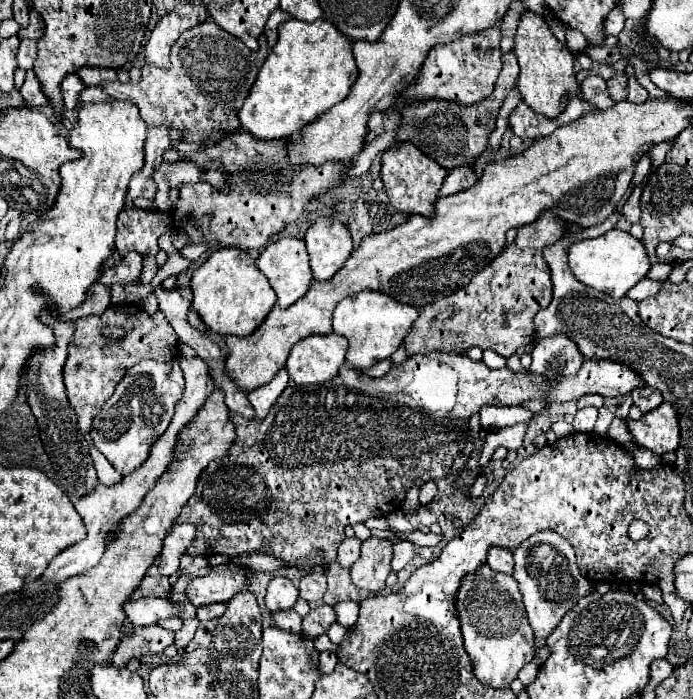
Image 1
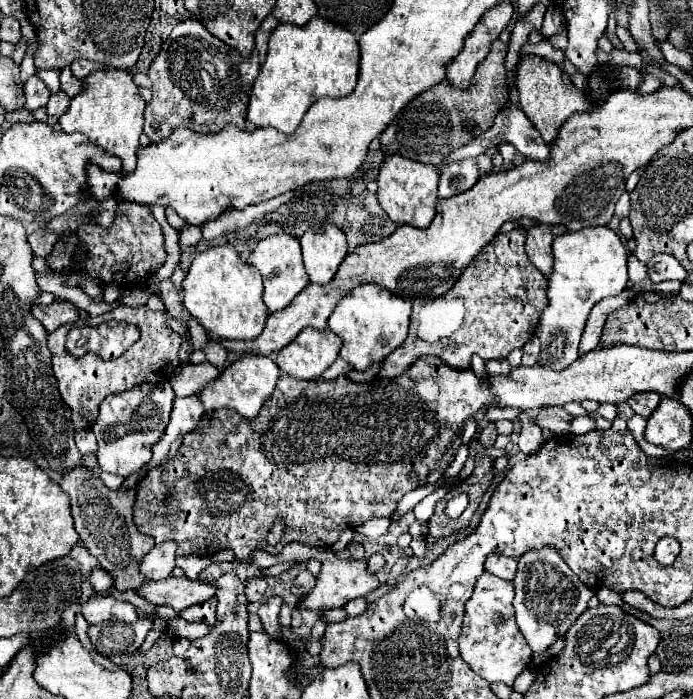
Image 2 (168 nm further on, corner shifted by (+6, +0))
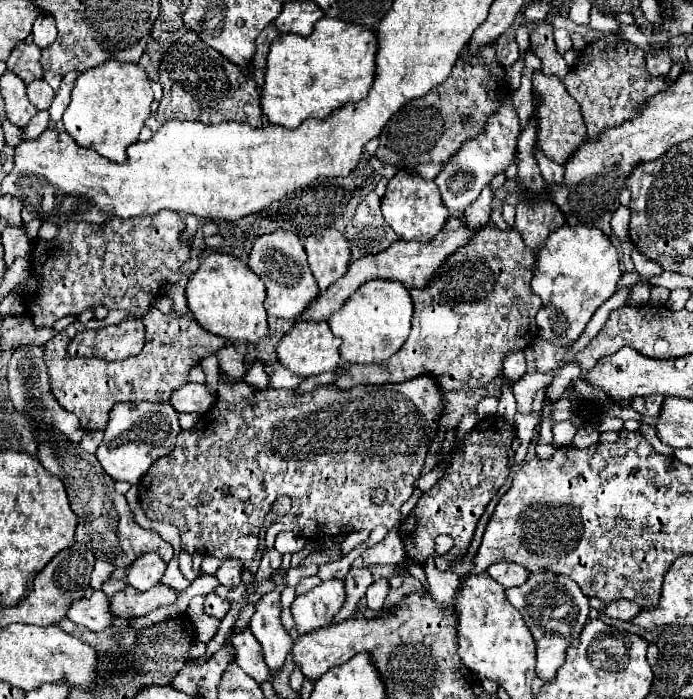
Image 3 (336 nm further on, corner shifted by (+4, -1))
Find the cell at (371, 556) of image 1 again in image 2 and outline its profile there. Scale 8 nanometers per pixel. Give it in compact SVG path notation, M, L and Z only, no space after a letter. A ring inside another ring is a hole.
M288 544L282 554L274 554L278 556L278 562L291 562L299 561L301 559L318 558L322 562L322 570L316 578L316 586L312 592L308 592L308 596L304 596L298 604L306 606L306 608L312 608L312 610L328 610L328 608L342 608L346 602L354 600L354 598L360 598L360 596L366 596L368 592L376 590L380 586L380 580L376 578L374 572L368 570L368 562L366 560L342 560L342 558L336 558L336 554L332 550L316 550L316 548L310 548L306 544Z

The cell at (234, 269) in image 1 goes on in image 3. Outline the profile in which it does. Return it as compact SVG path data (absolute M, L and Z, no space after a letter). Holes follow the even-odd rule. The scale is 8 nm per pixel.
M210 253L200 269L190 275L186 285L186 301L196 323L208 333L226 337L230 341L260 341L268 335L268 321L264 311L262 279L248 269L248 265L226 253Z

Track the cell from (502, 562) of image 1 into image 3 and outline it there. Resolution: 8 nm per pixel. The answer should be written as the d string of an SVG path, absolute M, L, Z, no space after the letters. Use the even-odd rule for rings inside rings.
M494 563L488 567L488 573L502 587L520 587L530 577L530 571L516 563Z

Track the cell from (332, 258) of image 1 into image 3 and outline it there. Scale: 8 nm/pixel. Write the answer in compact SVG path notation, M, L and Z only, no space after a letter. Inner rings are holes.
M324 229L322 233L310 235L306 237L304 247L320 291L326 291L348 271L348 265L352 261L350 245L340 231Z

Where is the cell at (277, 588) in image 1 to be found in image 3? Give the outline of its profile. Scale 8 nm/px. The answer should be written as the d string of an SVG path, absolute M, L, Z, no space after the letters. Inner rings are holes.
M276 585L270 593L262 595L250 621L250 631L262 645L264 663L268 665L272 677L280 673L292 647L292 639L280 623L280 591L282 585Z

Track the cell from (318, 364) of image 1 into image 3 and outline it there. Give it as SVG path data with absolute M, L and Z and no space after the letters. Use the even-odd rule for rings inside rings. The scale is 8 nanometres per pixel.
M298 319L296 325L280 339L276 353L278 353L278 361L290 369L292 373L296 373L298 377L308 377L308 375L318 375L318 373L326 373L326 371L334 371L340 363L340 339L330 331L326 321L306 321L306 319Z

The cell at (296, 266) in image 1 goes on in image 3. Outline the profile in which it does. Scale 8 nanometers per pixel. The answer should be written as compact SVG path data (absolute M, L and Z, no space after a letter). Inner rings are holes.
M274 231L270 235L262 235L254 241L248 267L264 281L266 285L266 301L264 309L268 315L278 319L298 319L308 305L320 295L318 283L310 271L306 261L306 251L300 243L300 237L292 231Z

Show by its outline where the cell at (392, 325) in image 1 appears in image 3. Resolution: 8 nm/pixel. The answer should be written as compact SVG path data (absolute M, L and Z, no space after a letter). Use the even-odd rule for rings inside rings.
M368 281L360 285L346 303L328 317L334 335L342 339L340 357L344 363L382 363L392 357L408 339L414 303L410 291L398 281Z

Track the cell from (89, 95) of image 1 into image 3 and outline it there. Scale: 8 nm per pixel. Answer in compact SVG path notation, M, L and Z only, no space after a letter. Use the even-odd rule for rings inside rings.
M38 111L30 123L22 129L22 139L34 139L38 135L42 135L48 127L48 111Z

